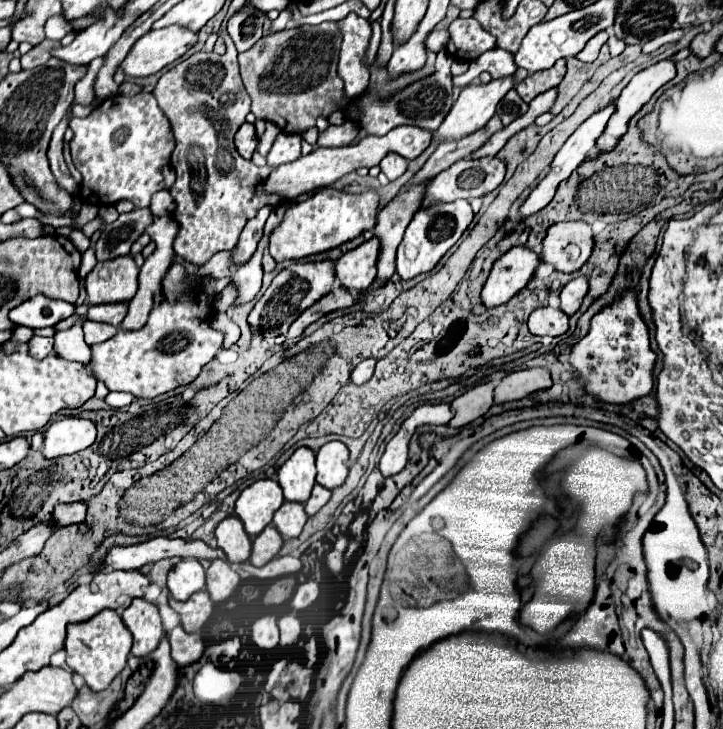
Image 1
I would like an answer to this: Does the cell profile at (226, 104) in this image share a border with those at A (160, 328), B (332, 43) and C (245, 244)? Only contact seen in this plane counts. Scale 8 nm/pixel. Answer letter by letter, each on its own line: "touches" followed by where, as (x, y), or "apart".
A: touches (217, 252)
B: touches (242, 82)
C: touches (247, 222)

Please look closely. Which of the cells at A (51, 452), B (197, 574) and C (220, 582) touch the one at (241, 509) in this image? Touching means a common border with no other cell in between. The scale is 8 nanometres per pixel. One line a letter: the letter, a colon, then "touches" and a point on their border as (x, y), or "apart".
A: apart
B: apart
C: apart

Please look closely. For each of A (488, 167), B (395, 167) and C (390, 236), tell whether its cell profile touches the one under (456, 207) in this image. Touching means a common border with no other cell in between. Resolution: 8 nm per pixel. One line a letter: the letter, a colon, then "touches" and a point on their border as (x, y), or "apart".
A: touches (444, 201)
B: apart
C: touches (402, 239)

